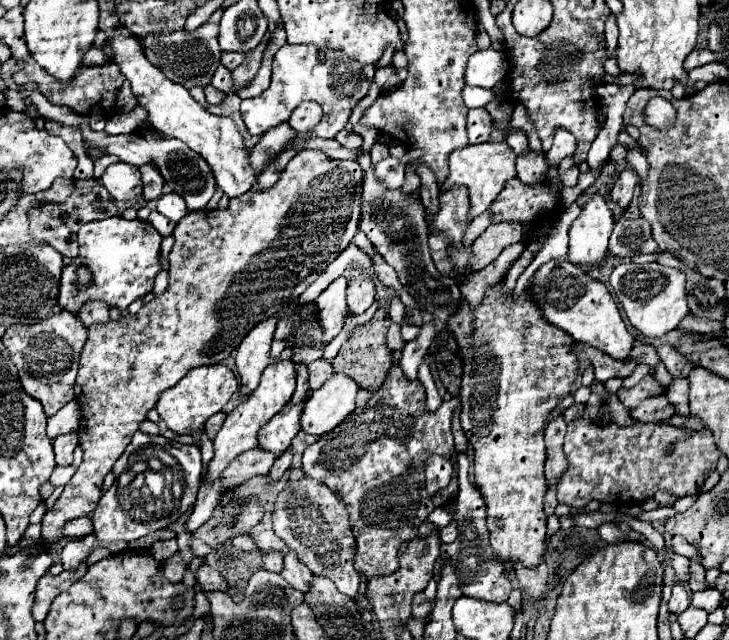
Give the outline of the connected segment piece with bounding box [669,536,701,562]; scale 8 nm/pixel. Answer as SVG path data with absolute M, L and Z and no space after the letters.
M671 536L669 548L671 548L675 554L681 554L681 556L687 556L687 558L691 558L691 560L701 562L701 554L699 554L691 544L687 544L687 540L685 540L683 536Z

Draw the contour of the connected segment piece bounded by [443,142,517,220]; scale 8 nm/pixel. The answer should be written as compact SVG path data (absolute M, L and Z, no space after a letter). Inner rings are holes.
M485 142L485 144L461 148L461 150L453 152L451 158L449 158L449 176L443 182L443 190L449 190L455 184L465 186L469 190L469 202L471 202L469 220L473 220L475 216L483 214L489 208L489 204L503 190L505 182L511 180L513 176L517 176L515 158L517 158L517 154L505 142L497 142L497 144L495 142Z

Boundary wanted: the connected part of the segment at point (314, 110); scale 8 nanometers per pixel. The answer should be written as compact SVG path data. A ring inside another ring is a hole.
M305 102L293 110L289 124L297 132L311 132L319 124L319 120L321 120L321 106L317 102Z

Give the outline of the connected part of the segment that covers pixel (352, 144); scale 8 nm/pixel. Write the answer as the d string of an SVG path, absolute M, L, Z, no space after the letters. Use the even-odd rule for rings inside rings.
M341 130L341 132L335 136L335 140L337 140L341 146L345 146L345 148L359 148L359 146L363 144L361 136L355 134L355 132L351 132L351 130Z

